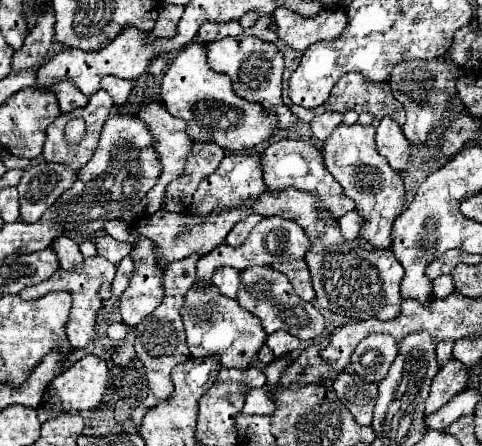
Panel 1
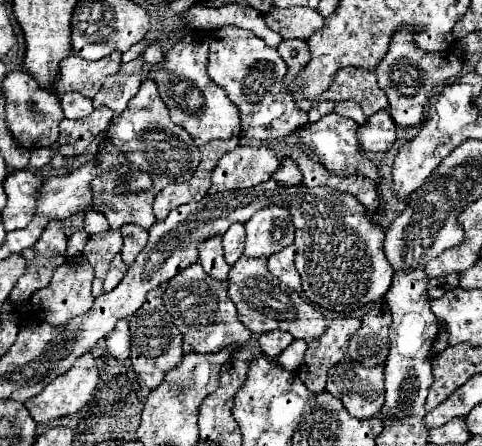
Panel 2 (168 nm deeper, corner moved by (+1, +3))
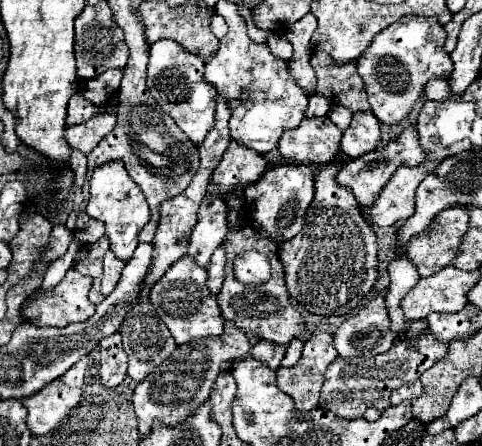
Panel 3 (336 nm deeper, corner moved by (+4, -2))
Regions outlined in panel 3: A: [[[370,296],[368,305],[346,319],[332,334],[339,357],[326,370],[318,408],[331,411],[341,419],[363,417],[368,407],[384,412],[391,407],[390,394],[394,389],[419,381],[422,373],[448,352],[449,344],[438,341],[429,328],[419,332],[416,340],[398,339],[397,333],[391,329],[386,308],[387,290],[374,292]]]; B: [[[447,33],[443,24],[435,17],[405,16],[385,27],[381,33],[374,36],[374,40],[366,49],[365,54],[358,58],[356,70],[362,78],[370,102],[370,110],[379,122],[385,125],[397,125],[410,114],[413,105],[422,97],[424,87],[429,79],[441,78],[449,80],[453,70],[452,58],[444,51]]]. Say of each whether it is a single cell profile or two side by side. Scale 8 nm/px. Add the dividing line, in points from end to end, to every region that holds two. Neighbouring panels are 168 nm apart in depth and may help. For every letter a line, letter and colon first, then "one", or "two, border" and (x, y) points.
A: two, border (398, 339), (387, 350), (375, 354), (371, 358), (344, 358), (339, 356)
B: one

